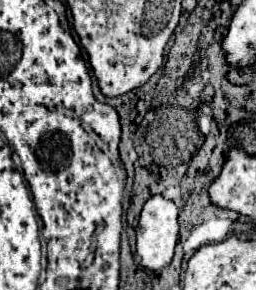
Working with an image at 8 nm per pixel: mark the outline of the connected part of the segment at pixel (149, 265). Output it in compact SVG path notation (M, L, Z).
M153 195L143 205L137 223L137 255L141 265L151 271L159 271L169 265L177 233L177 205L163 195Z

